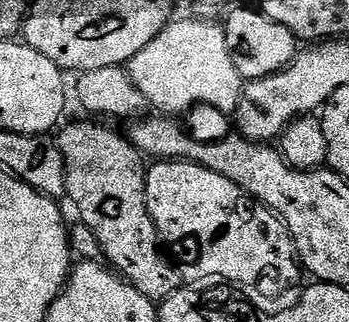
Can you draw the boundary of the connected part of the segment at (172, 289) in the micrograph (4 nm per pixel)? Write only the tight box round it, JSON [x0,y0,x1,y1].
[56,121,184,301]

